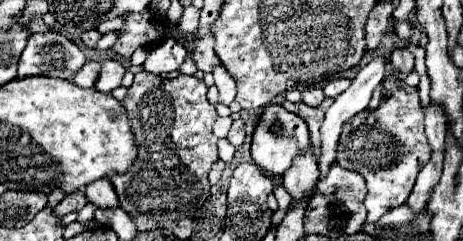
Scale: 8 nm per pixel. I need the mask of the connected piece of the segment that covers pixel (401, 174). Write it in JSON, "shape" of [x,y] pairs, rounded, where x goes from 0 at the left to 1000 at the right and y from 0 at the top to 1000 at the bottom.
{"shape":[[[836,311],[823,369],[840,378],[840,402],[823,419],[810,461],[780,461],[758,485],[737,544],[724,676],[771,710],[793,751],[793,925],[819,917],[836,876],[879,834],[909,685],[931,651],[931,602],[914,544],[914,444],[905,369],[883,361],[857,311]]]}

